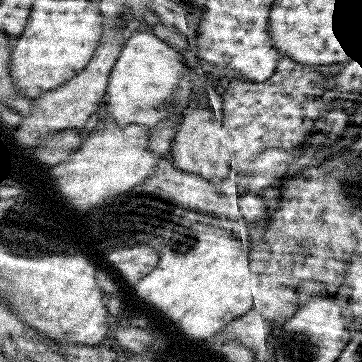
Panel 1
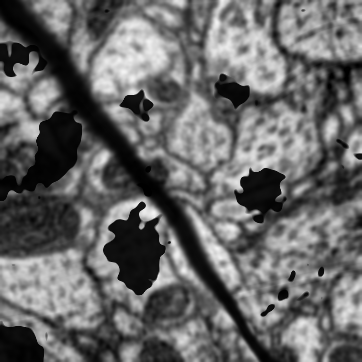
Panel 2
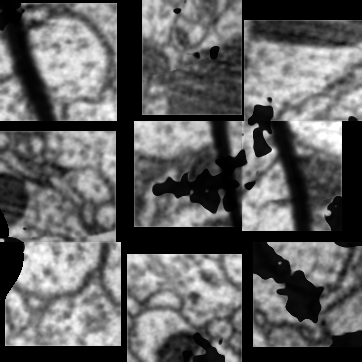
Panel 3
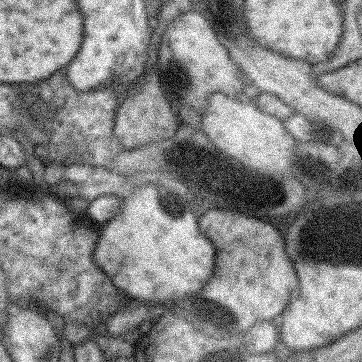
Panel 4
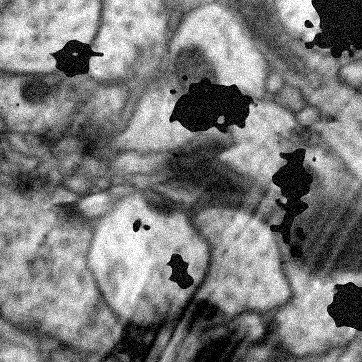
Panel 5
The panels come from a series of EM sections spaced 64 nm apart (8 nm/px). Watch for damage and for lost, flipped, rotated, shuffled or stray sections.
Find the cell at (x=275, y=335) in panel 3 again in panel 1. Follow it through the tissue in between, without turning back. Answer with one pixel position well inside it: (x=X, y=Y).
(x=55, y=151)

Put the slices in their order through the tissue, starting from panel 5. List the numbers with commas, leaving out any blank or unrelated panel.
5, 4, 2, 1, 3

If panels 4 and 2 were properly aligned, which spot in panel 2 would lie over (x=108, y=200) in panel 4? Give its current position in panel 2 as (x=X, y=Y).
(x=219, y=223)

